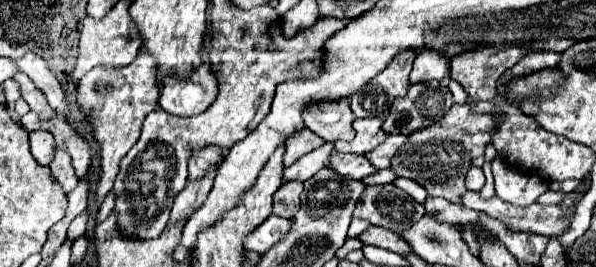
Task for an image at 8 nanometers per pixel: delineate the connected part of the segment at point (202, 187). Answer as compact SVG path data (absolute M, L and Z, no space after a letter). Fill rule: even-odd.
M209 172L199 182L187 182L187 186L175 198L175 204L171 208L171 216L169 216L167 226L177 224L179 220L189 220L189 216L205 202L205 196L209 194L209 188L213 188L213 176L215 176L215 172Z

